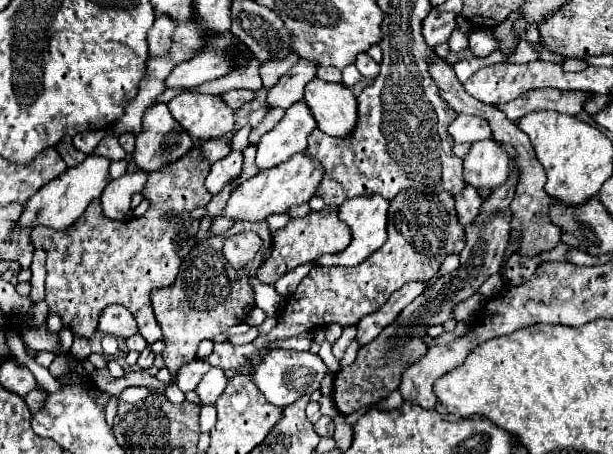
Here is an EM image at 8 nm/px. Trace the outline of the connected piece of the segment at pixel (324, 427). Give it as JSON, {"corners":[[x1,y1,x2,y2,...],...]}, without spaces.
{"corners":[[323,415,317,423,315,423,315,431,321,435,321,437,327,437,327,435,333,435,333,431,335,431,335,425,333,425,333,421,331,421,331,417,327,417,327,415]]}

